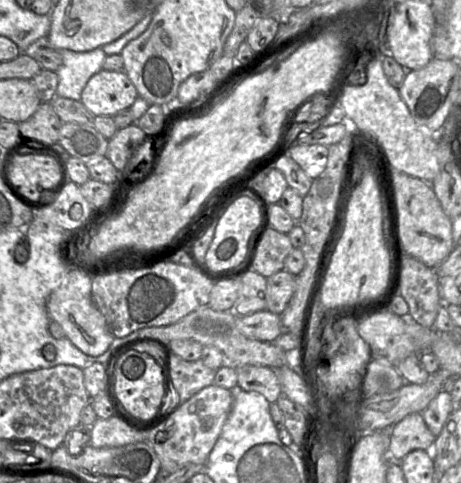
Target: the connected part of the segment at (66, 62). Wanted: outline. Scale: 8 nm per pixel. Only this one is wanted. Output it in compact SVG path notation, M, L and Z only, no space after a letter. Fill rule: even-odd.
M102 48L86 52L75 52L67 49L58 51L62 55L63 62L56 71L58 75L56 95L80 101L88 80L103 69L103 62L107 54Z

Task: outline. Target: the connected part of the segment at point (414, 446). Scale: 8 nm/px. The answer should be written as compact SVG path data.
M412 413L389 430L389 456L401 461L414 450L426 451L434 442L421 413Z

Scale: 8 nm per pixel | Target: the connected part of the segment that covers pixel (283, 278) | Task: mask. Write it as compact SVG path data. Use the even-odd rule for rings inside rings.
M281 270L267 278L266 310L281 315L295 291L295 276Z

